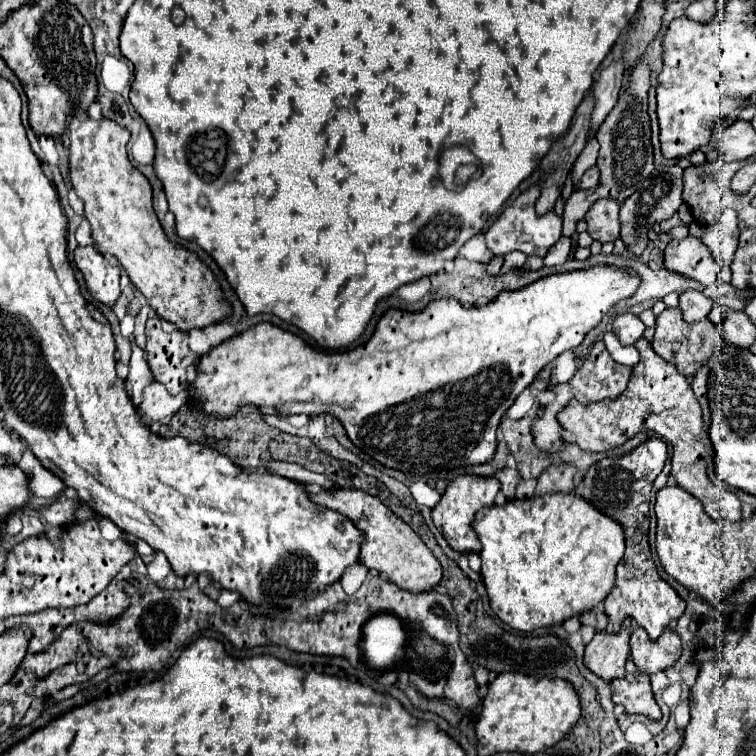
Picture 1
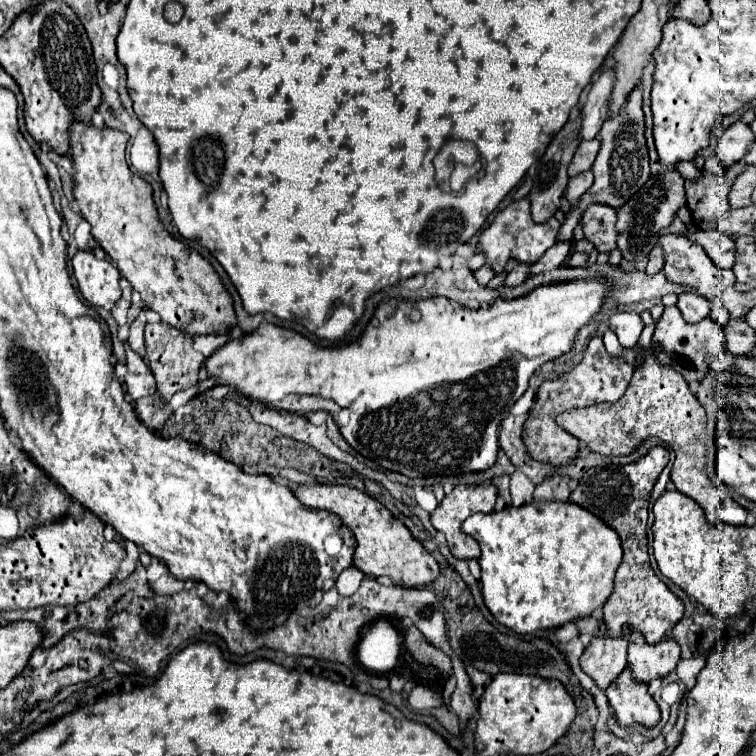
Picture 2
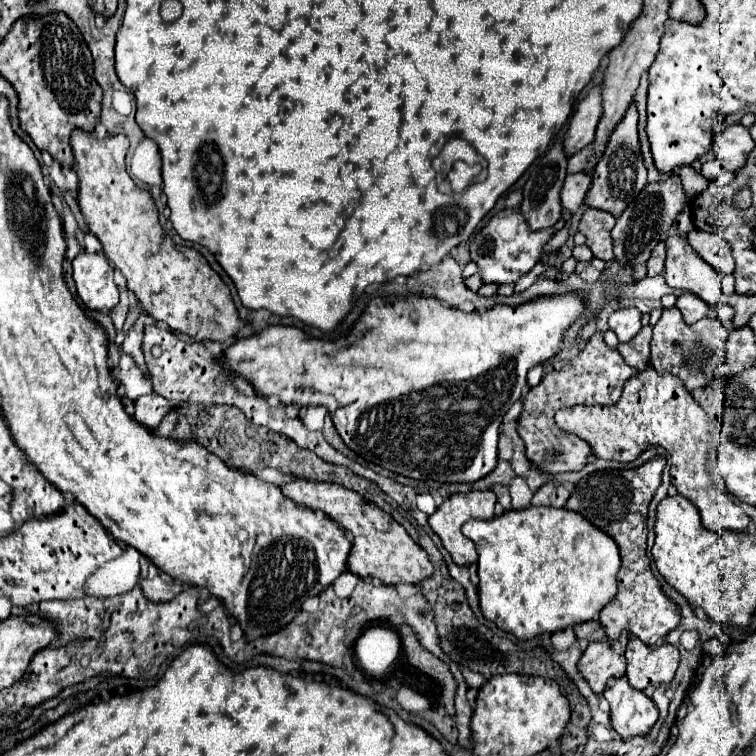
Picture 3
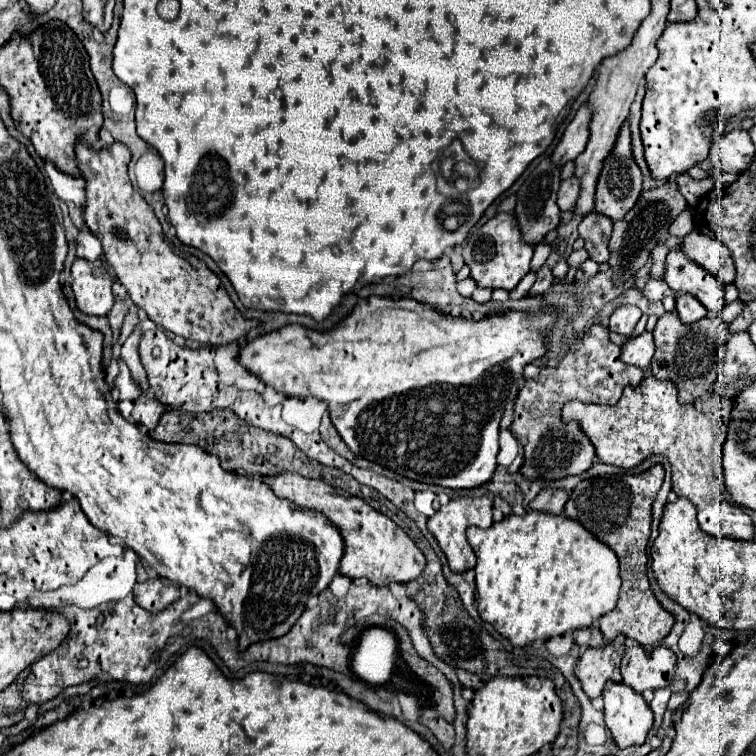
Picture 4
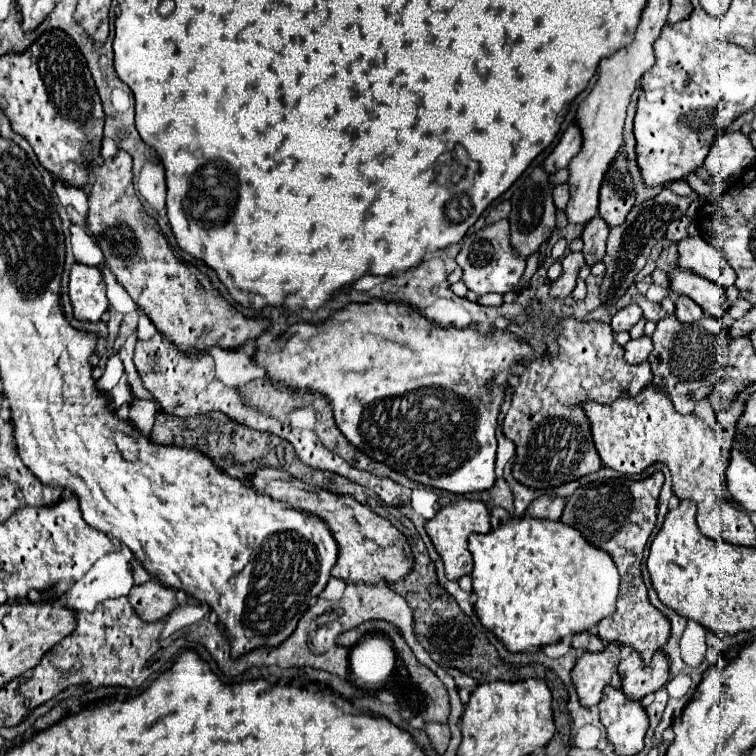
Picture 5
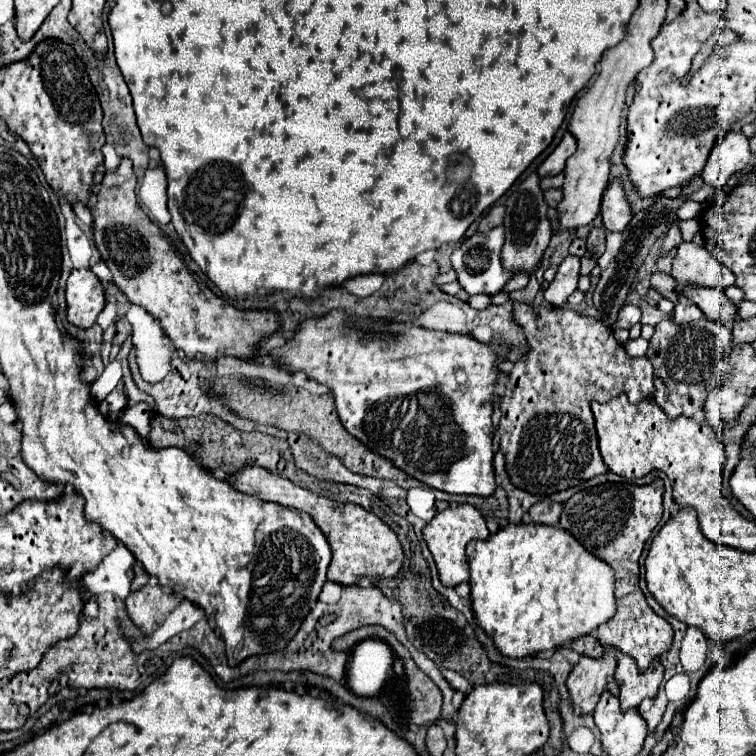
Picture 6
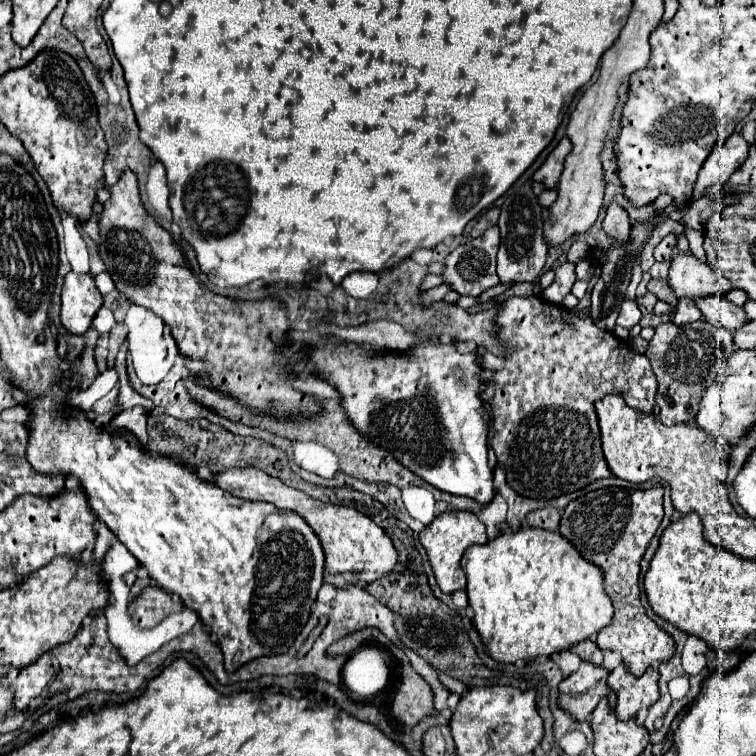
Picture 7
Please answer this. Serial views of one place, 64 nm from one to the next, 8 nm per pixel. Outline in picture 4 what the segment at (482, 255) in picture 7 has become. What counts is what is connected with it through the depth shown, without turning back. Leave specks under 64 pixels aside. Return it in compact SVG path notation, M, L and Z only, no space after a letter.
M500 212L492 220L488 220L480 230L470 232L464 246L464 262L470 266L470 276L478 282L478 286L512 290L530 272L534 248L536 244L528 244L522 238L522 230L516 216Z

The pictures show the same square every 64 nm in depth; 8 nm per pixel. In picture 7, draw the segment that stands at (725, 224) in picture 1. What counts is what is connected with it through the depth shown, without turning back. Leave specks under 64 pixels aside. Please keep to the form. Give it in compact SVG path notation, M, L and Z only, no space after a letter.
M692 250L678 252L672 260L668 282L674 288L678 298L700 298L720 292L726 294L732 290L728 278L712 268L708 260L700 260L694 256Z

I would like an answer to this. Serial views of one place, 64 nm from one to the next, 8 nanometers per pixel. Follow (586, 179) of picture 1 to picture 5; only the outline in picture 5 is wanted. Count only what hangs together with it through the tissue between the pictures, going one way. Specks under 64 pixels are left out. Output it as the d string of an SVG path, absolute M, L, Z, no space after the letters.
M558 184L552 194L554 194L556 208L564 210L568 206L568 200L570 200L570 184Z

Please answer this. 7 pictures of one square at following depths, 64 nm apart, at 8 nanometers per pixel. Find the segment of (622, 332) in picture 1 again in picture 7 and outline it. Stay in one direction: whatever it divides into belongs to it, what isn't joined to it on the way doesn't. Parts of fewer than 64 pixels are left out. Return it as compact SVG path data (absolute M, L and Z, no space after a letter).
M624 300L622 308L620 308L620 316L618 316L618 326L622 328L632 328L640 322L640 308L634 300Z

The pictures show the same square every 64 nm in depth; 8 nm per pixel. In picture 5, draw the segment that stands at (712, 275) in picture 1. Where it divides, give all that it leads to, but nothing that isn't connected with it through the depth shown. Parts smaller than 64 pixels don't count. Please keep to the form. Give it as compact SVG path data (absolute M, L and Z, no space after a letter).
M674 264L672 272L668 276L670 276L670 290L672 292L690 296L708 316L714 316L720 320L726 316L726 310L730 304L726 300L724 290L716 282L712 282L704 276L698 276L692 270L680 268L678 264Z

